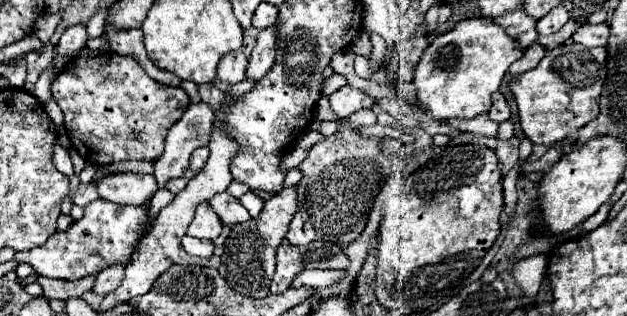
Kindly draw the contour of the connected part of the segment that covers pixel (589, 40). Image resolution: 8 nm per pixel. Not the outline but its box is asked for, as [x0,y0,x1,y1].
[573,24,609,48]

